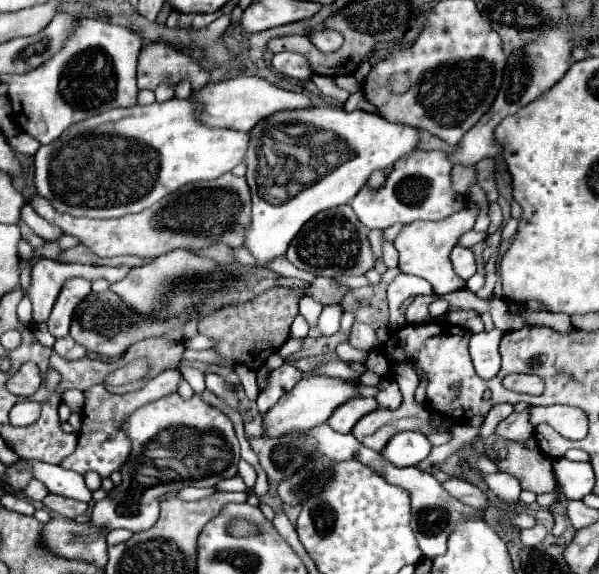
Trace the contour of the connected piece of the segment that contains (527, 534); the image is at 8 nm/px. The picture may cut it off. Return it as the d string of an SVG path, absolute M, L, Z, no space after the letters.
M535 525L533 529L521 529L521 543L525 547L535 547L539 545L547 535L547 529L543 525Z

